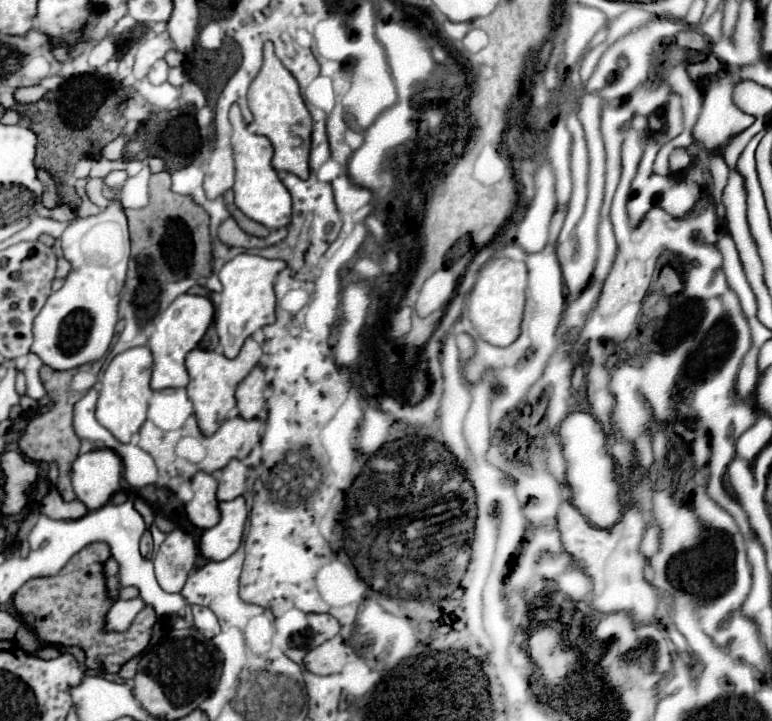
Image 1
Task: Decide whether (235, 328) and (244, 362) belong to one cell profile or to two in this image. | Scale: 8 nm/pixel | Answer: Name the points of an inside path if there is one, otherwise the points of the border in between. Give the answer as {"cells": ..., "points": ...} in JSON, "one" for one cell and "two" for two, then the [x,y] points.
{"cells":"two","points":[[222,354],[224,354],[226,358],[234,359],[240,353],[240,350],[242,349],[244,342],[249,337],[256,336]]}

